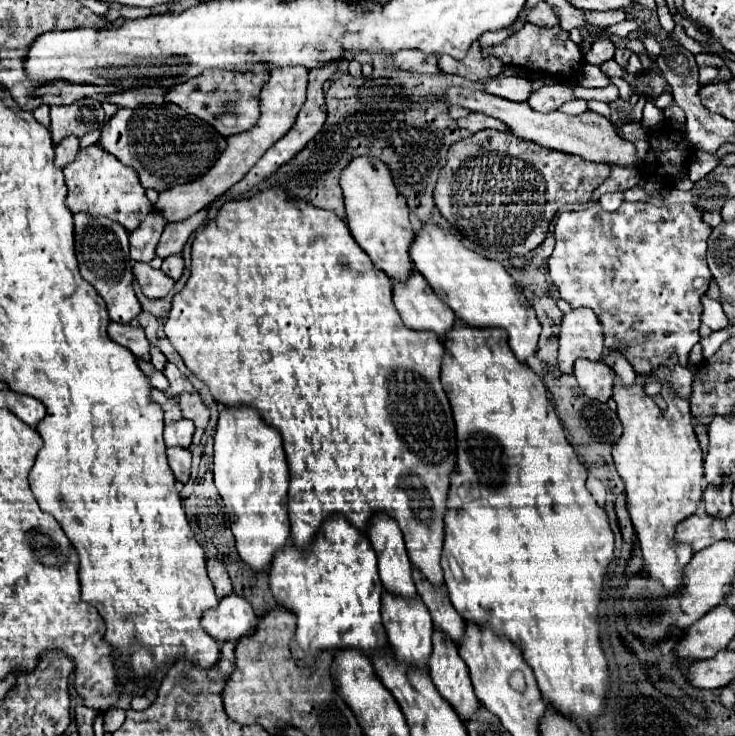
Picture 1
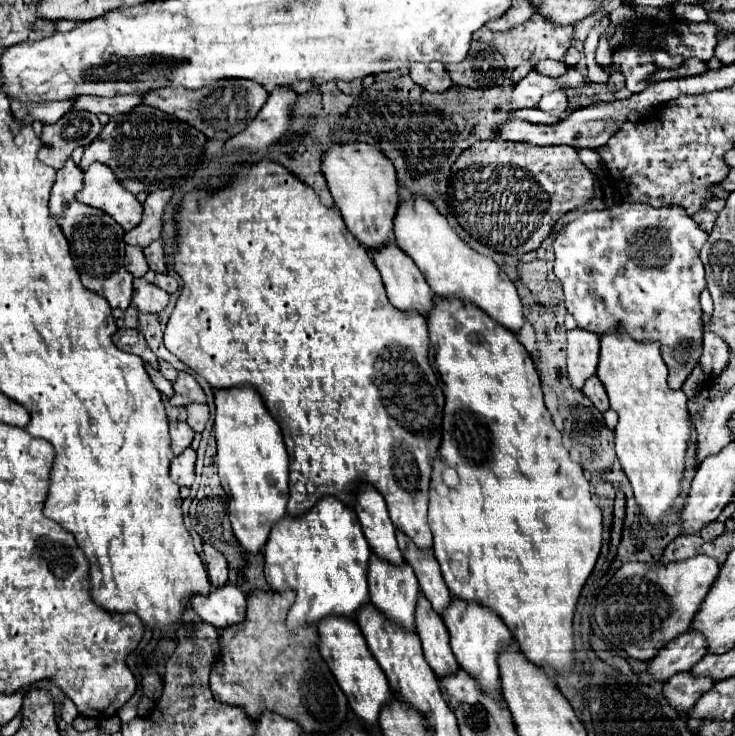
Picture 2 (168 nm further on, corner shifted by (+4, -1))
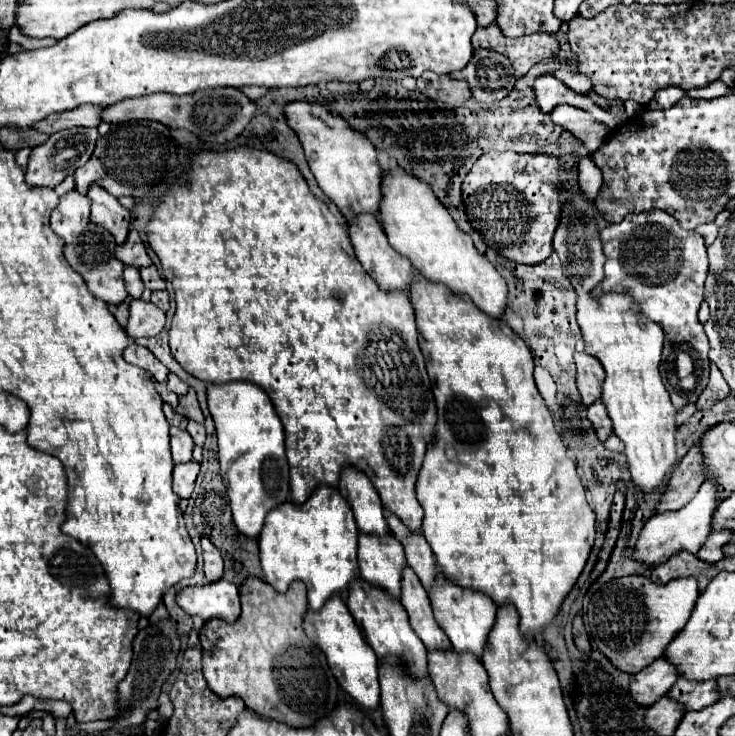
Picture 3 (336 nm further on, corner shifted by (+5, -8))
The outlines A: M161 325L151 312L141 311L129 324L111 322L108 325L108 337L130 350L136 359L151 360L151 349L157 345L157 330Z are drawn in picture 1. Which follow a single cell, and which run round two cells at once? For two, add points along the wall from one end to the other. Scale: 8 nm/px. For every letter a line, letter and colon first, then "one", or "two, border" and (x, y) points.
A: two, border (130, 324), (138, 325), (152, 345)

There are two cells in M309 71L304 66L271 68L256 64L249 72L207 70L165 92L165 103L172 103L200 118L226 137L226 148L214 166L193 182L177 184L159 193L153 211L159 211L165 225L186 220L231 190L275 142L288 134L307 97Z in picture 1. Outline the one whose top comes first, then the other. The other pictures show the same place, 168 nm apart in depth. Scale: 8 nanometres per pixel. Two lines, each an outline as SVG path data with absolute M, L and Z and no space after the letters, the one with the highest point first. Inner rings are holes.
M256 64L249 72L228 70L207 70L200 76L189 78L165 92L165 103L172 103L188 114L200 118L226 139L239 132L246 132L255 126L261 116L260 94L269 81L269 66Z
M285 66L271 68L269 81L262 87L260 94L261 116L256 124L246 132L239 132L226 139L226 148L216 159L214 166L193 182L177 184L159 193L158 200L153 203L153 211L159 211L165 225L186 220L204 208L209 208L217 198L231 190L244 175L249 172L254 164L264 156L275 142L288 134L296 117L302 109L307 97L307 84L309 71L304 66Z

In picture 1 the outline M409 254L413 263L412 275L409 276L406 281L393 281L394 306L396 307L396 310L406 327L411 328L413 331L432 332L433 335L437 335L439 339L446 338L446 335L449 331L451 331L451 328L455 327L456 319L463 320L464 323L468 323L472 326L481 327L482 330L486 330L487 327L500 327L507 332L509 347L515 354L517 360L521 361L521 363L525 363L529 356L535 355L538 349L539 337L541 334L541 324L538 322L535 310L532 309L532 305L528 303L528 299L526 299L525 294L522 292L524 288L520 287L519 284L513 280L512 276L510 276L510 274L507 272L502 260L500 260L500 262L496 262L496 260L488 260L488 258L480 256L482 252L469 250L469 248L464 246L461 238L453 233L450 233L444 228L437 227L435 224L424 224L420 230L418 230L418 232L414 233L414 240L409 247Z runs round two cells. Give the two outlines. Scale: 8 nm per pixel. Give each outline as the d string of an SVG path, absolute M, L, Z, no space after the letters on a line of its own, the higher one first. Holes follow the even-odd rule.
M424 224L414 233L409 254L413 267L424 276L438 298L454 311L457 319L482 330L503 328L507 332L509 347L521 363L535 355L541 324L522 292L524 288L513 280L502 260L496 262L480 256L482 252L469 250L461 238L435 224Z
M412 267L412 275L406 281L393 281L393 302L404 325L413 331L429 331L443 339L455 327L457 316L454 311L438 298L415 267Z

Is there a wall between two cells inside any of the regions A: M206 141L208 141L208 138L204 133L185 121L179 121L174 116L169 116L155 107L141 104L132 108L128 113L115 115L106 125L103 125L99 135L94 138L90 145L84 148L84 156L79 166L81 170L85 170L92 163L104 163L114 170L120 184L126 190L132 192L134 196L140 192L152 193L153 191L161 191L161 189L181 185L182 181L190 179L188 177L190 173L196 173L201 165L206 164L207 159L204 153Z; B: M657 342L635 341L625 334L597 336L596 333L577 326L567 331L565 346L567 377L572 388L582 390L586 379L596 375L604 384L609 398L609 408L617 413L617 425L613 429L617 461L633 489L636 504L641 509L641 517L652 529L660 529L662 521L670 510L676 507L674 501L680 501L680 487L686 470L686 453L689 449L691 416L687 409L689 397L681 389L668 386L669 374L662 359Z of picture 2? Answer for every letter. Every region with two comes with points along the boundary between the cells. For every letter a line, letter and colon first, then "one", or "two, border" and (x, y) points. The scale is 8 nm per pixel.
A: one
B: two, border (599, 336), (599, 352), (595, 374)

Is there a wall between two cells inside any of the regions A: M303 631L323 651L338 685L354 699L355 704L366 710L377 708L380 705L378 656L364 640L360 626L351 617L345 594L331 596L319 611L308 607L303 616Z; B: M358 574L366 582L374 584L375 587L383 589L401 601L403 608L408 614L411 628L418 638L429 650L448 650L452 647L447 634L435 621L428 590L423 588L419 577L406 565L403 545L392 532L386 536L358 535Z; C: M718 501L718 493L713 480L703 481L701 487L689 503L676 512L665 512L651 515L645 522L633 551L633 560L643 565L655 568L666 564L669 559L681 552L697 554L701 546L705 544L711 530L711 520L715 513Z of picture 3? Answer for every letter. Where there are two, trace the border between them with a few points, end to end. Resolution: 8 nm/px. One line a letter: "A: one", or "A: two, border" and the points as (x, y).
A: one
B: two, border (406, 565), (401, 573), (399, 598)
C: one

